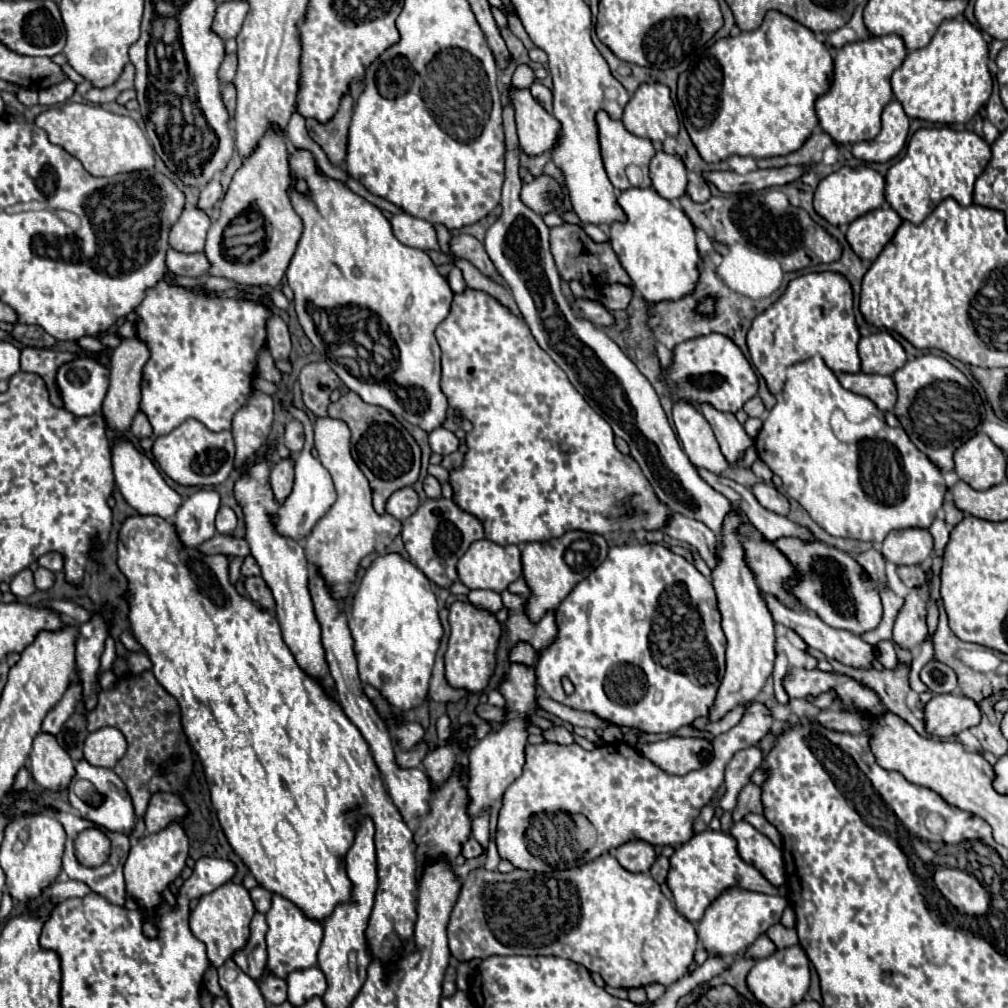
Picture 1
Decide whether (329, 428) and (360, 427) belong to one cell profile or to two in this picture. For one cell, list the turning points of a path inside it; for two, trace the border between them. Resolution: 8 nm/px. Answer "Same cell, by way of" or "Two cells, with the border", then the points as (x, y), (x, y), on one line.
Two cells, with the border (327, 415), (343, 420), (348, 425), (351, 432), (351, 453), (368, 479), (369, 487), (371, 487), (373, 492), (373, 506)

